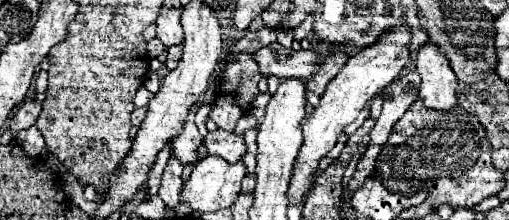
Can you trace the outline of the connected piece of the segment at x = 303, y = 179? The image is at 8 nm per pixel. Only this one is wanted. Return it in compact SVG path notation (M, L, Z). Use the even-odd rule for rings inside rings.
M399 26L399 28L391 30L389 34L381 36L377 44L367 46L359 54L351 56L347 60L347 64L339 70L339 74L327 84L325 92L321 94L319 106L313 110L311 116L307 116L303 120L305 140L303 140L303 146L299 150L297 158L295 158L293 176L291 176L289 190L287 190L287 200L291 204L299 204L305 198L305 194L313 186L319 160L333 150L343 128L347 124L351 124L359 116L363 106L375 94L379 94L385 86L389 86L401 74L401 70L407 66L407 62L409 62L409 40L411 40L411 34L409 34L407 26Z

